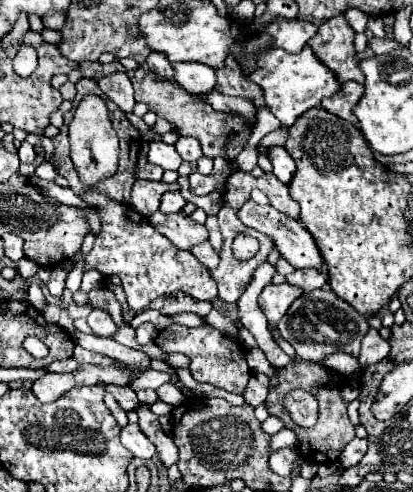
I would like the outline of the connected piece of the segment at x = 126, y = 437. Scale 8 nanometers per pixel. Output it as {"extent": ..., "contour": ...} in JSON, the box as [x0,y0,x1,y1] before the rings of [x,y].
{"extent":[120,423,156,459],"contour":[[[136,423],[132,425],[126,425],[120,433],[120,439],[122,439],[122,445],[134,455],[134,457],[140,457],[140,459],[152,459],[156,453],[154,453],[154,443],[140,431],[140,427]]]}

